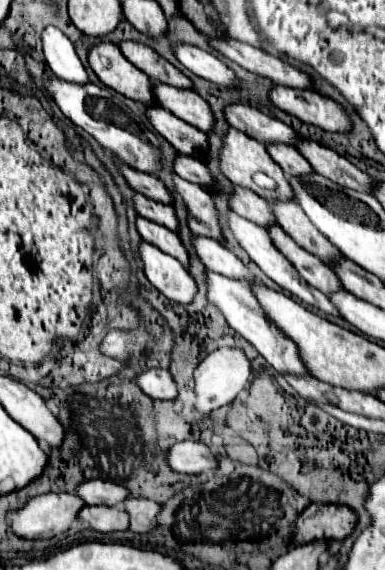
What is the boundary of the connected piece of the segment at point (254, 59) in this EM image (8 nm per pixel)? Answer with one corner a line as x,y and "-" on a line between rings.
230,37
208,39
208,43
216,51
226,55
228,59
238,63
240,67
248,69
250,73
270,79
274,85
290,85
294,89
308,89
308,91
314,91
314,87
316,87
314,79
308,73
284,63
280,57
274,57
274,55
266,53
264,49
256,49
248,43
242,43
242,41
230,39

